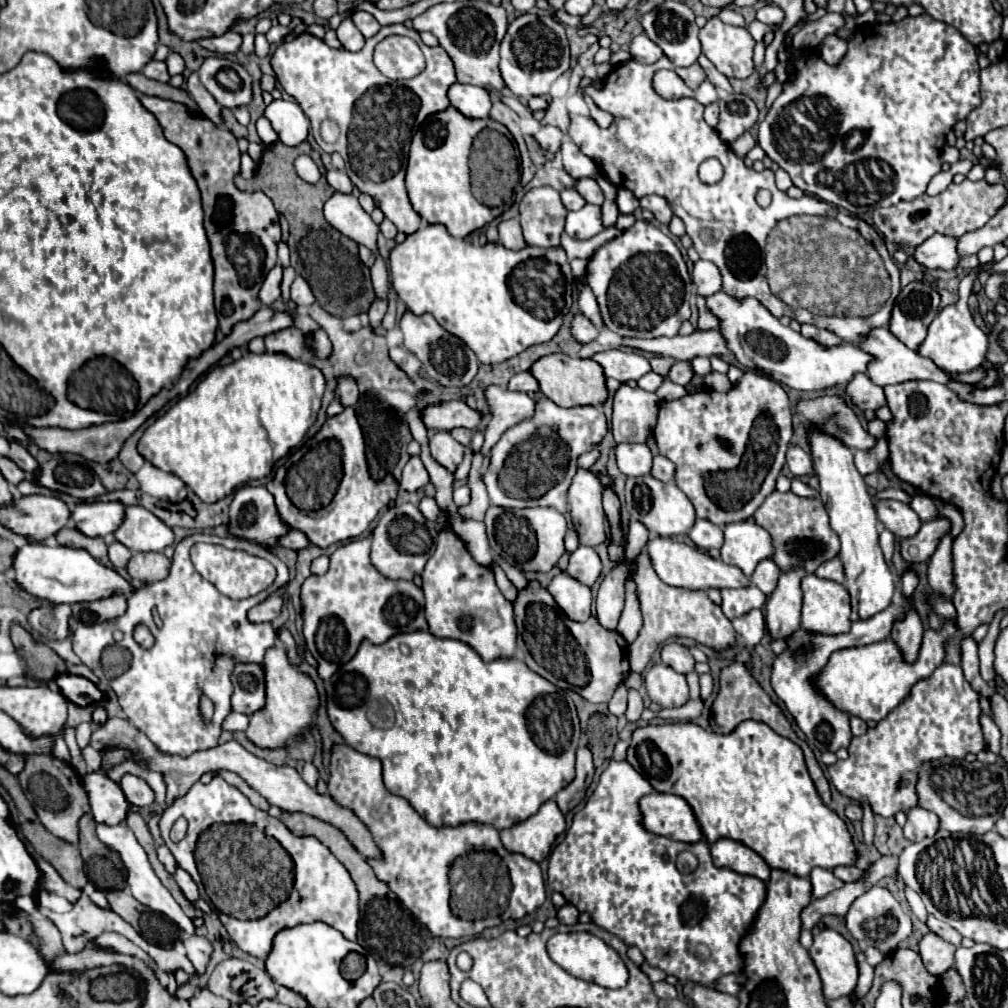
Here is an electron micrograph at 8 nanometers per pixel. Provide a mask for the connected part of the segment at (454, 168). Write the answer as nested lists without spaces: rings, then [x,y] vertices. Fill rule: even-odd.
[[[449,106],[447,110],[429,116],[421,124],[409,148],[405,182],[413,210],[429,224],[443,224],[447,232],[457,238],[465,238],[473,230],[483,228],[505,210],[504,207],[485,206],[477,202],[471,194],[469,155],[475,134],[483,128],[497,130],[513,140],[510,132],[501,123],[491,118],[465,118],[455,106]]]

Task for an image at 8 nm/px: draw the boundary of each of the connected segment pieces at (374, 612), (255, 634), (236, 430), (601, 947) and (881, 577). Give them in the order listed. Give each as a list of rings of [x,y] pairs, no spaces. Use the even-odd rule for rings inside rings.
[[[371,538],[353,540],[337,548],[331,556],[331,568],[323,576],[309,576],[301,588],[303,600],[303,636],[309,652],[319,662],[319,676],[329,680],[345,662],[349,662],[359,644],[367,638],[383,644],[399,632],[427,630],[423,612],[423,590],[409,580],[385,578],[369,558]]]
[[[193,534],[177,544],[173,566],[165,580],[135,590],[127,600],[129,608],[121,618],[93,626],[85,624],[79,626],[73,632],[73,650],[81,658],[81,662],[87,664],[101,678],[101,682],[111,684],[129,722],[137,730],[141,730],[163,754],[189,756],[197,750],[209,750],[217,746],[219,736],[223,732],[221,724],[231,714],[233,666],[239,662],[263,662],[265,650],[273,648],[277,642],[277,630],[273,628],[273,624],[249,622],[247,612],[255,604],[263,602],[271,592],[281,588],[287,580],[289,580],[287,566],[275,554],[271,554],[265,548],[259,548],[257,544],[235,538],[219,538],[211,534]],[[197,542],[221,544],[225,548],[243,550],[247,554],[255,554],[259,558],[269,560],[277,568],[277,578],[273,586],[269,586],[269,590],[263,590],[253,598],[245,600],[225,598],[209,580],[201,578],[201,574],[197,574],[195,566],[191,564],[189,550]],[[153,608],[159,610],[159,616],[163,620],[161,628],[157,628],[153,622],[151,616]],[[233,622],[239,622],[239,628],[235,628]],[[137,624],[145,624],[151,630],[151,634],[155,636],[153,648],[143,648],[135,642],[133,632]],[[113,628],[125,632],[123,646],[131,650],[133,660],[131,668],[125,674],[107,680],[101,670],[101,646],[109,642],[109,634],[113,634]],[[197,688],[201,688],[201,692],[215,706],[215,712],[209,720],[199,710]]]
[[[247,352],[231,364],[211,368],[195,390],[173,404],[145,430],[139,440],[139,452],[153,466],[177,474],[203,502],[217,502],[237,488],[269,476],[281,456],[302,444],[307,430],[317,420],[323,392],[325,376],[319,368],[289,358],[287,354]]]
[[[557,932],[555,936],[549,938],[547,952],[563,970],[573,974],[575,978],[595,982],[603,988],[621,988],[629,980],[627,966],[621,962],[619,954],[611,946],[607,946],[603,940],[599,940],[597,936],[589,932],[567,932],[567,934]]]
[[[817,430],[809,432],[811,454],[815,460],[815,474],[821,482],[821,502],[831,520],[831,528],[841,540],[839,558],[845,568],[845,588],[851,594],[855,604],[855,618],[871,618],[883,612],[893,598],[895,582],[889,566],[883,560],[883,552],[879,548],[879,534],[877,534],[877,514],[867,492],[867,484],[863,476],[857,472],[853,464],[853,452],[843,446],[839,440],[827,434],[819,434]]]

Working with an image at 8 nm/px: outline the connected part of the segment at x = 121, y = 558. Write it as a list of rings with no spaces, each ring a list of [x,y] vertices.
[[[107,536],[105,538],[107,546],[109,546],[109,560],[115,568],[123,568],[127,566],[129,558],[133,556],[133,552],[127,548],[127,546],[121,546],[121,542],[113,542],[113,536]]]

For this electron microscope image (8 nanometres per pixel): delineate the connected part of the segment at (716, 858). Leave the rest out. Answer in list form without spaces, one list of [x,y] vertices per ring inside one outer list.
[[[721,838],[711,844],[711,856],[717,868],[729,868],[739,874],[757,876],[763,882],[769,880],[771,868],[765,866],[765,860],[755,850],[749,850],[749,846],[743,842]]]

